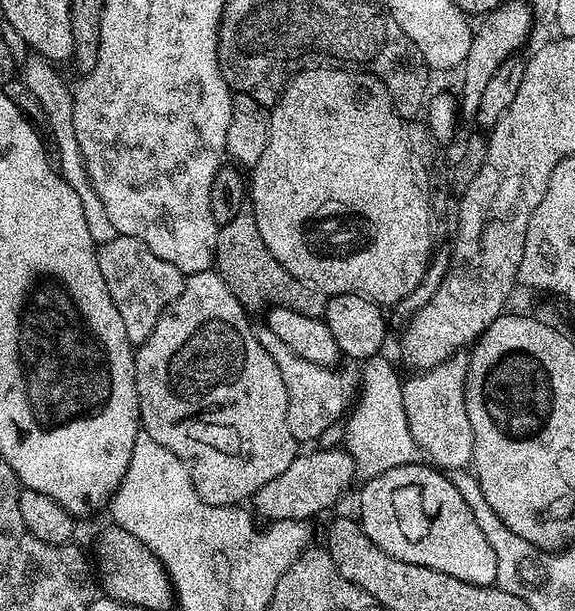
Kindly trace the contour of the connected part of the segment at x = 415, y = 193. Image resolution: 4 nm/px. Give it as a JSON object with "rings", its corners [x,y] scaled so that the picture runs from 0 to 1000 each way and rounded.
{"rings":[[[553,105],[548,115],[527,111],[497,137],[497,146],[483,159],[468,182],[470,214],[466,236],[459,236],[459,250],[438,275],[442,286],[431,291],[431,337],[442,347],[445,373],[452,373],[452,386],[459,399],[466,399],[466,412],[480,419],[480,426],[508,452],[523,462],[534,462],[562,481],[617,481],[647,491],[656,501],[680,504],[706,484],[730,462],[737,442],[744,439],[751,417],[748,403],[748,344],[751,332],[741,316],[727,304],[727,293],[720,290],[720,273],[713,264],[713,244],[706,227],[703,195],[685,180],[675,151],[656,131],[643,131],[637,147],[623,147],[607,113],[572,115],[572,106]]]}

